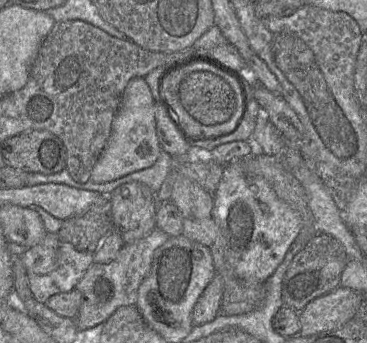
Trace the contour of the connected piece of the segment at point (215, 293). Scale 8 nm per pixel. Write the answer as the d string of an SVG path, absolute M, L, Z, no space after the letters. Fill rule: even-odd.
M216 273L193 307L194 326L208 323L221 313L223 289L223 278L219 273Z

